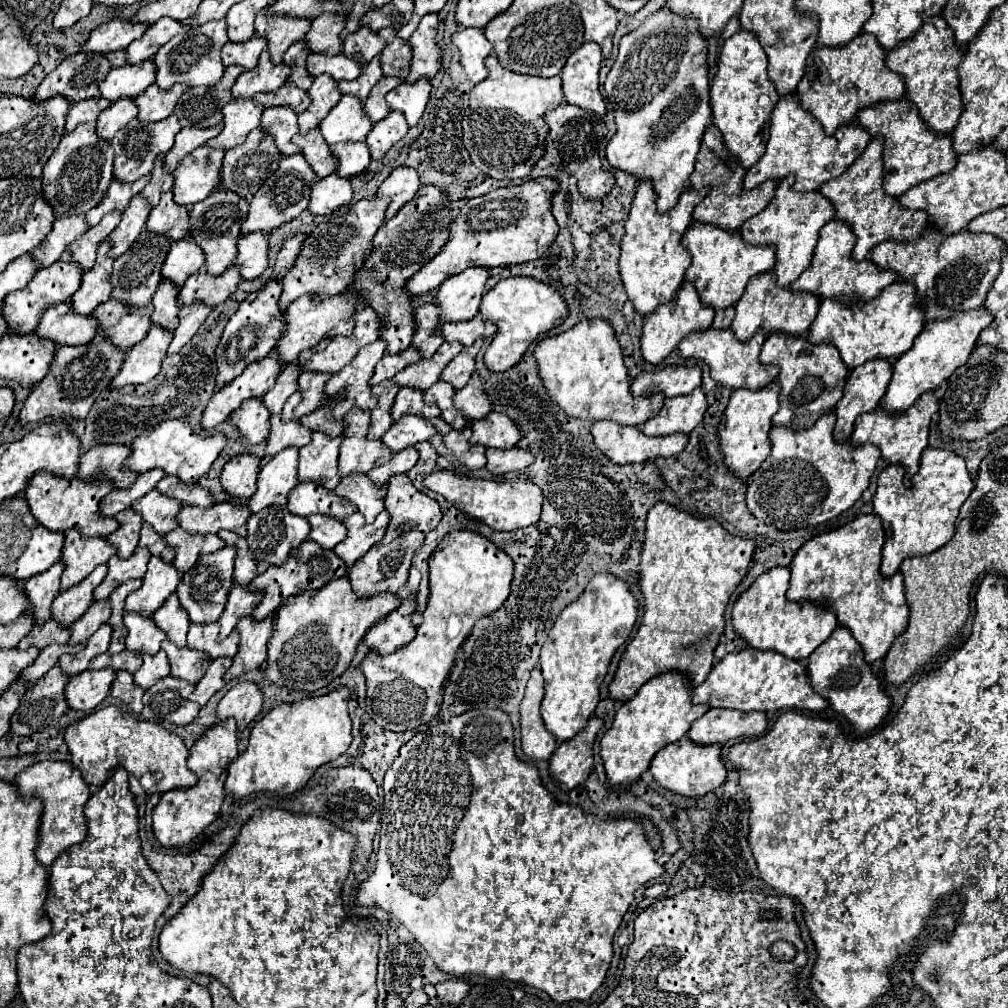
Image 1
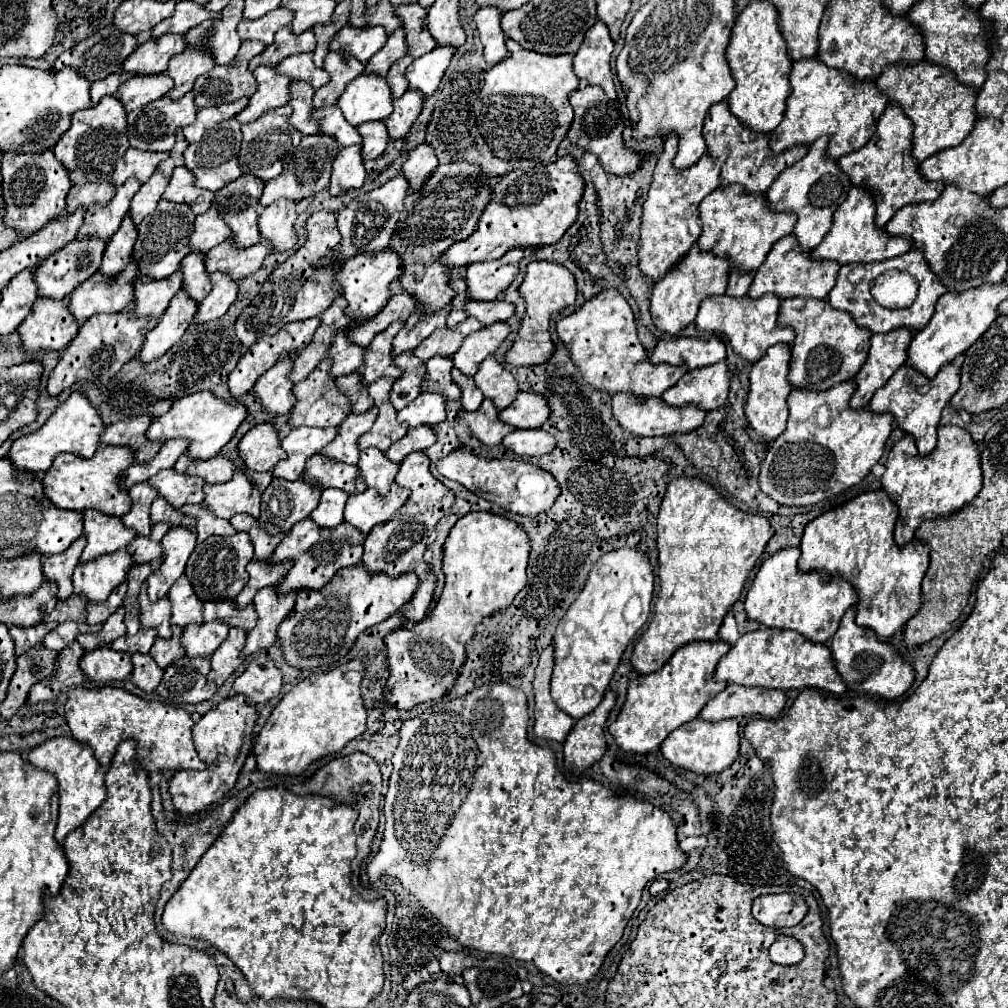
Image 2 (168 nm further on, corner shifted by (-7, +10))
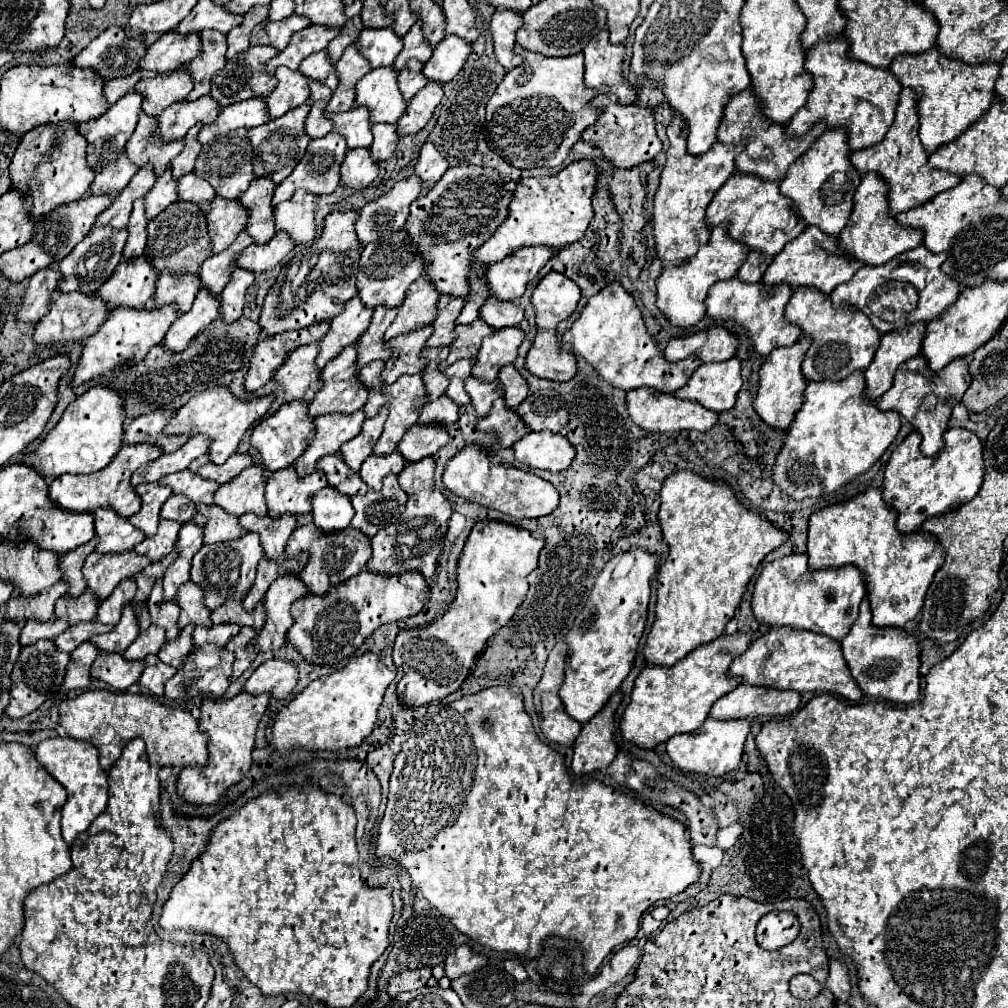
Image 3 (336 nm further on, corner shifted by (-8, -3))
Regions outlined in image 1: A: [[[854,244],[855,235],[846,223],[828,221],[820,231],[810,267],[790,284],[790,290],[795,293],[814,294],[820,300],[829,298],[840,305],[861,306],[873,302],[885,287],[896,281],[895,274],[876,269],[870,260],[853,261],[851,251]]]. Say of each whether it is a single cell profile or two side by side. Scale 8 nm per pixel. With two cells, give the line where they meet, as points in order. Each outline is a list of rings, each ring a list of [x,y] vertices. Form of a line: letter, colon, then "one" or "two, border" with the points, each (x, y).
A: one

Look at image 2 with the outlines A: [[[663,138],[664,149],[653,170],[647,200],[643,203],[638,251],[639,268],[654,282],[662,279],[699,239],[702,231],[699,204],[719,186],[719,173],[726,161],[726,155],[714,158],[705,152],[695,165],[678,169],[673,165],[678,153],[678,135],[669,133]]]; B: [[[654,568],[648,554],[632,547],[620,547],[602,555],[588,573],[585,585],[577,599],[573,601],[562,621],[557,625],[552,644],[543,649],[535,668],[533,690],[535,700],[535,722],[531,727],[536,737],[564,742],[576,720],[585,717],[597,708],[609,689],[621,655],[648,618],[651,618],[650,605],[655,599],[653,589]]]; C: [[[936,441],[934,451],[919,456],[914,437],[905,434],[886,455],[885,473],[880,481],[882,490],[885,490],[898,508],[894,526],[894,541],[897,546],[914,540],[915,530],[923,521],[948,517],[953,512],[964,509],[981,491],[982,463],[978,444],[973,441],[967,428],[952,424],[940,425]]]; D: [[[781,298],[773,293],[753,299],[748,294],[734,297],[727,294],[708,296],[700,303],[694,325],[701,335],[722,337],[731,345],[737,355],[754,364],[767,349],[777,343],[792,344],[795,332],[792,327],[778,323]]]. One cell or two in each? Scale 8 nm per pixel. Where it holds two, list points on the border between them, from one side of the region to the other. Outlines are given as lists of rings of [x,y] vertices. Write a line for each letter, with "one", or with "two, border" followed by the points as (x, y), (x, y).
A: one
B: two, border (553, 643), (554, 664), (549, 682), (549, 692), (554, 702), (575, 720)
C: one
D: one

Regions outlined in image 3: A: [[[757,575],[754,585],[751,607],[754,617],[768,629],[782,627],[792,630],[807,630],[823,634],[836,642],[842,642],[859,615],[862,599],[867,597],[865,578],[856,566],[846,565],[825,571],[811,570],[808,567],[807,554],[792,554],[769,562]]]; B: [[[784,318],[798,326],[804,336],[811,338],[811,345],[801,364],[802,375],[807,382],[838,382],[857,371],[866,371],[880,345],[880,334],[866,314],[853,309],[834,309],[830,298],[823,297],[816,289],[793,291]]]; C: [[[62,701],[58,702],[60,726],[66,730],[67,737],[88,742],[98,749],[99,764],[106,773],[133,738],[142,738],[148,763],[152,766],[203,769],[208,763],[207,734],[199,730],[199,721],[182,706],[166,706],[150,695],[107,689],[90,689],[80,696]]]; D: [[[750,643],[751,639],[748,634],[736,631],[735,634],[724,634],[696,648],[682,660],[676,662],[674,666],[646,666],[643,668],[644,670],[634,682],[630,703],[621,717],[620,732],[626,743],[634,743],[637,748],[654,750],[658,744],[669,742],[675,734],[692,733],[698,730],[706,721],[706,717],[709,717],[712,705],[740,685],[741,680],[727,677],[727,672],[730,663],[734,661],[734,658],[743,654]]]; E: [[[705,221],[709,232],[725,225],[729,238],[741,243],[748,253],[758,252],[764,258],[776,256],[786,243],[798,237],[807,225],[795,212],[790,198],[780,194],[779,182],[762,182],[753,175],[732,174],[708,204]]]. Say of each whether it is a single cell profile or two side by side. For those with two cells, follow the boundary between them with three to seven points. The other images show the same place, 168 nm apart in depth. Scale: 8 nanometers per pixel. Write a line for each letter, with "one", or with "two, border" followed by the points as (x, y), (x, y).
A: one
B: one
C: one
D: one
E: one

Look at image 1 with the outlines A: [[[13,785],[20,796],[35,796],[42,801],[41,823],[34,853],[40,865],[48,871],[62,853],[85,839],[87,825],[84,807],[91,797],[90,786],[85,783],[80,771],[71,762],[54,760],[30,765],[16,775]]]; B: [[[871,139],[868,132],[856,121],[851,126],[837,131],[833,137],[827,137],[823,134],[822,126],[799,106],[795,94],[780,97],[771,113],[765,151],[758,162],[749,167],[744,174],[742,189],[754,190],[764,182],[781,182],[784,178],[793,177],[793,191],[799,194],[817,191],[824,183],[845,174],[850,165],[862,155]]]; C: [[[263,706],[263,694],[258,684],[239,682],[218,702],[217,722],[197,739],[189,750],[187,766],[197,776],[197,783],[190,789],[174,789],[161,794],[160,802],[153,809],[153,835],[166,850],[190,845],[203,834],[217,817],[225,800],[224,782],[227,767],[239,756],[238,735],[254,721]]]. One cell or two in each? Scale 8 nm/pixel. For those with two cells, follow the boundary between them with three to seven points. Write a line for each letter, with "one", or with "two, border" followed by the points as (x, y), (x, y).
A: one
B: one
C: two, border (217, 722), (230, 717), (234, 720), (238, 732)

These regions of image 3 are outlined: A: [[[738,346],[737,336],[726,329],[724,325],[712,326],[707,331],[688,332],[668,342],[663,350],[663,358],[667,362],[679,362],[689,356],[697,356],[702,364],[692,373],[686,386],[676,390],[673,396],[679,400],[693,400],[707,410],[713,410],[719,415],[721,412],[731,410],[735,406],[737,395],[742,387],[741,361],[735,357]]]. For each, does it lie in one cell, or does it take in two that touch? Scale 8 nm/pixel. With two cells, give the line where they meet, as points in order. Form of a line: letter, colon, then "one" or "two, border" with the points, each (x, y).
A: two, border (734, 357), (732, 356), (724, 361), (702, 364)

